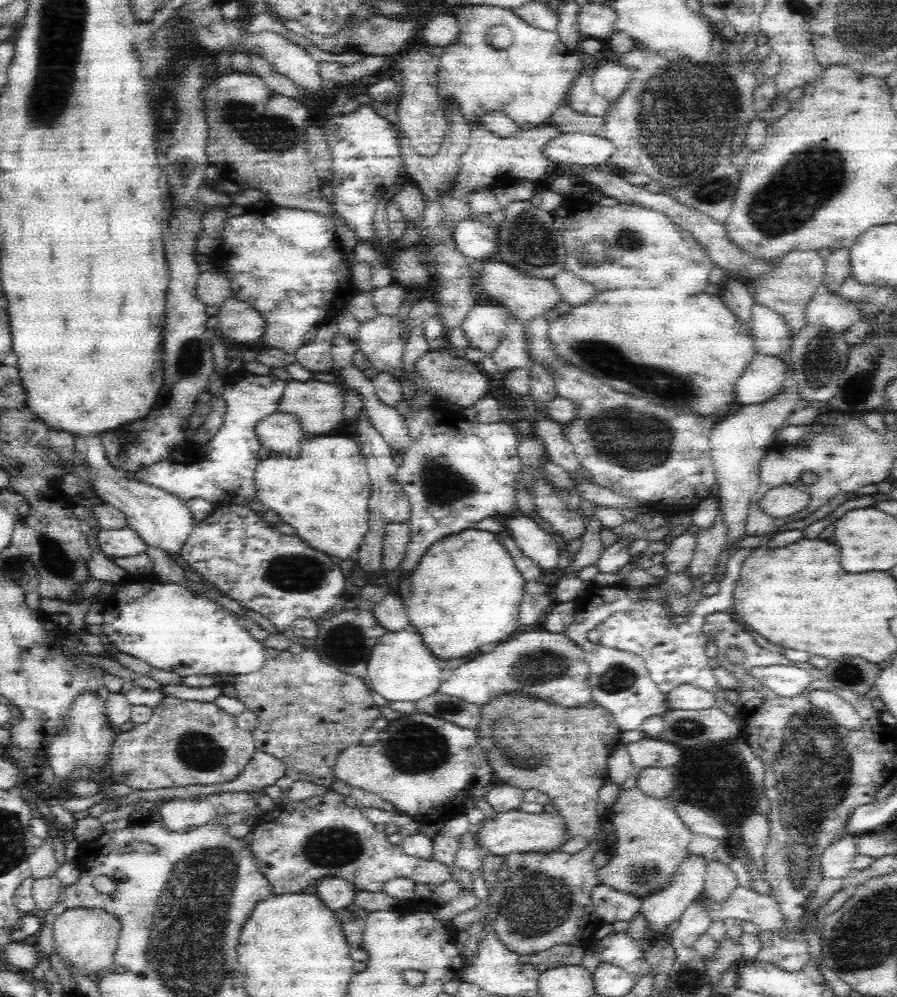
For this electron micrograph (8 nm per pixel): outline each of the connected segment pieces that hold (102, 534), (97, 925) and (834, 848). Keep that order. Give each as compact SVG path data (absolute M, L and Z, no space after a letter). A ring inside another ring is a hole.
M129 527L122 530L103 530L97 532L96 539L101 552L108 558L128 558L144 553L147 545L142 538Z
M72 908L58 915L53 924L53 938L56 954L70 968L76 968L83 975L98 974L112 965L114 952L119 942L120 921L101 908Z
M848 835L830 844L820 858L822 879L846 878L852 875L854 858L858 855L855 835Z

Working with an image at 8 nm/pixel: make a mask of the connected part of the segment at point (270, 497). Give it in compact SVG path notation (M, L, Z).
M343 434L313 436L301 442L300 458L296 460L276 454L271 454L270 458L260 459L255 470L254 484L257 500L266 508L274 510L312 548L344 560L356 557L362 545L362 538L368 530L371 480L364 455L360 454L360 447L354 438Z

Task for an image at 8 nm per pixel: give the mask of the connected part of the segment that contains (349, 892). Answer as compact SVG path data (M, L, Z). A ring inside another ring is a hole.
M324 876L316 884L316 895L330 910L341 912L353 906L356 886L343 878Z

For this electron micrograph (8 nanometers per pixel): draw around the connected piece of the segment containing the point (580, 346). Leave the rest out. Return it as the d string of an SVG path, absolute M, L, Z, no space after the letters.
M610 290L598 292L592 302L573 307L570 312L560 315L550 324L549 339L553 351L567 363L569 362L581 371L602 379L615 391L621 393L632 392L636 396L648 396L648 398L652 398L652 402L672 407L676 413L681 413L682 408L690 409L690 411L698 415L704 415L704 417L714 413L726 416L734 412L740 406L735 393L736 382L739 381L744 369L747 369L752 357L758 353L754 346L751 326L740 323L740 320L736 318L736 315L732 314L732 311L724 304L720 296L710 296L710 290L702 292L702 294L696 294L696 296L690 296L680 304L658 304L656 302L656 304L648 304L648 306L642 306L642 304L636 304L636 306L626 306L626 304L618 302L618 296L614 292L610 292Z

